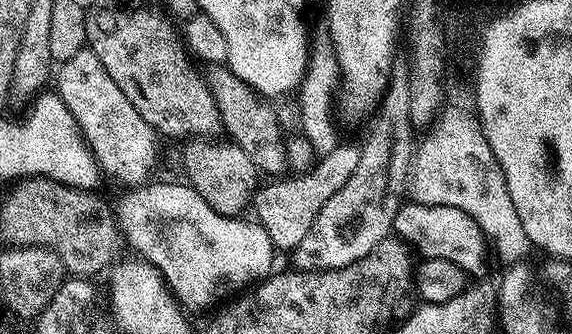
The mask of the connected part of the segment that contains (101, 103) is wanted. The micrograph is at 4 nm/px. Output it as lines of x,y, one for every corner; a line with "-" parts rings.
86,47
74,58
59,64
54,75
54,89
74,117
88,150
107,178
131,187
143,186
152,179
158,163
159,134
122,94
92,49

